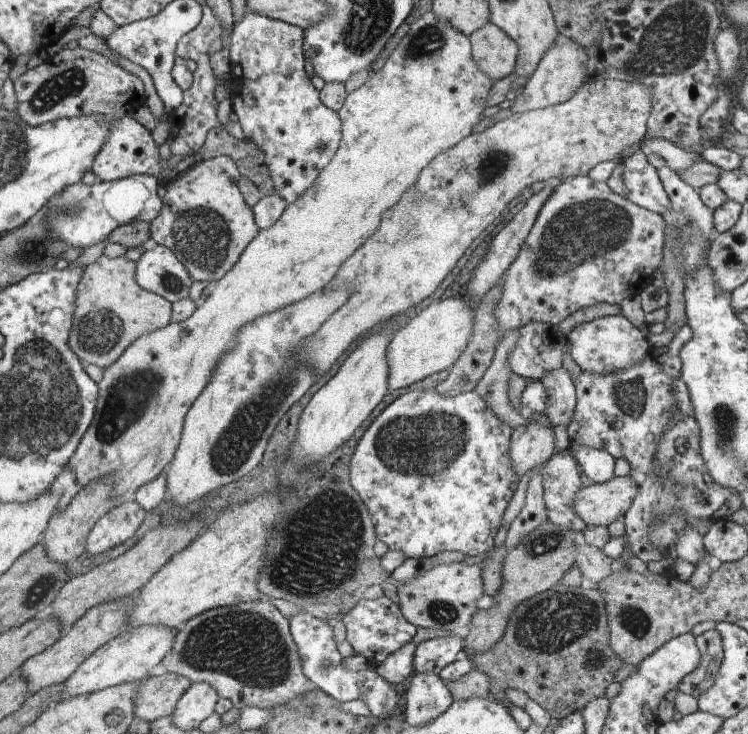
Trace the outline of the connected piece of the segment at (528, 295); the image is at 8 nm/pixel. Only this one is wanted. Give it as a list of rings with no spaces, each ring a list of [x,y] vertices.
[[[576,175],[575,177],[568,177],[560,184],[553,188],[550,196],[542,205],[538,216],[536,217],[534,226],[531,228],[529,235],[526,237],[517,259],[508,267],[505,272],[503,291],[497,305],[493,312],[498,322],[497,328],[502,338],[508,332],[513,332],[514,329],[520,329],[530,322],[540,321],[548,323],[549,325],[559,325],[570,314],[576,313],[577,310],[585,309],[586,307],[598,303],[612,303],[619,304],[625,300],[626,297],[633,297],[639,295],[641,290],[645,288],[651,281],[651,273],[662,264],[662,249],[664,248],[664,229],[666,227],[664,216],[658,213],[646,210],[644,207],[638,206],[628,198],[621,197],[605,182],[594,181],[589,175]]]

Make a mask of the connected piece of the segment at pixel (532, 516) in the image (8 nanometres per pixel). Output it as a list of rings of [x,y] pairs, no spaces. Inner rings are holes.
[[[541,467],[533,474],[526,493],[525,505],[510,525],[504,546],[507,552],[513,549],[524,535],[531,533],[540,525],[546,523],[547,508],[543,499],[543,482]]]

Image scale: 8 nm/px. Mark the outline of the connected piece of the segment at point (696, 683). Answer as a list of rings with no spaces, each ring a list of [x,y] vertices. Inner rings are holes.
[[[716,629],[697,636],[695,643],[701,654],[699,665],[682,678],[677,688],[684,694],[698,698],[714,684],[724,655],[723,642]]]

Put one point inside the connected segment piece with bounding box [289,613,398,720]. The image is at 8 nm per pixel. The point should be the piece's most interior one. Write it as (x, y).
(321, 659)

